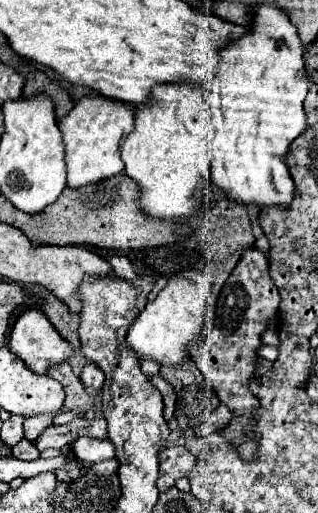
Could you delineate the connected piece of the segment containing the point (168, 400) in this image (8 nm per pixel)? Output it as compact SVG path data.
M159 373L153 375L151 379L155 383L155 387L161 391L163 395L163 401L165 401L165 419L169 421L173 417L173 411L175 411L175 401L177 401L177 395L175 395L175 389L171 383L167 383Z

